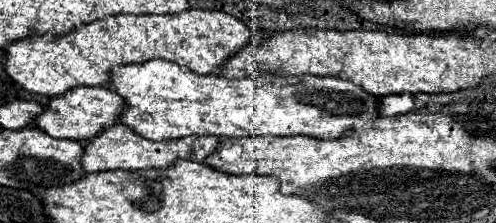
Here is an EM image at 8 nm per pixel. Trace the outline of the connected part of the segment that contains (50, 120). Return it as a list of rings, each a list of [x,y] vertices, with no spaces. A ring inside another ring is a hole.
[[[75,87],[59,97],[51,97],[41,115],[35,119],[35,127],[57,139],[87,141],[91,135],[95,137],[103,127],[117,123],[119,111],[123,111],[123,99],[115,91],[107,87]]]

